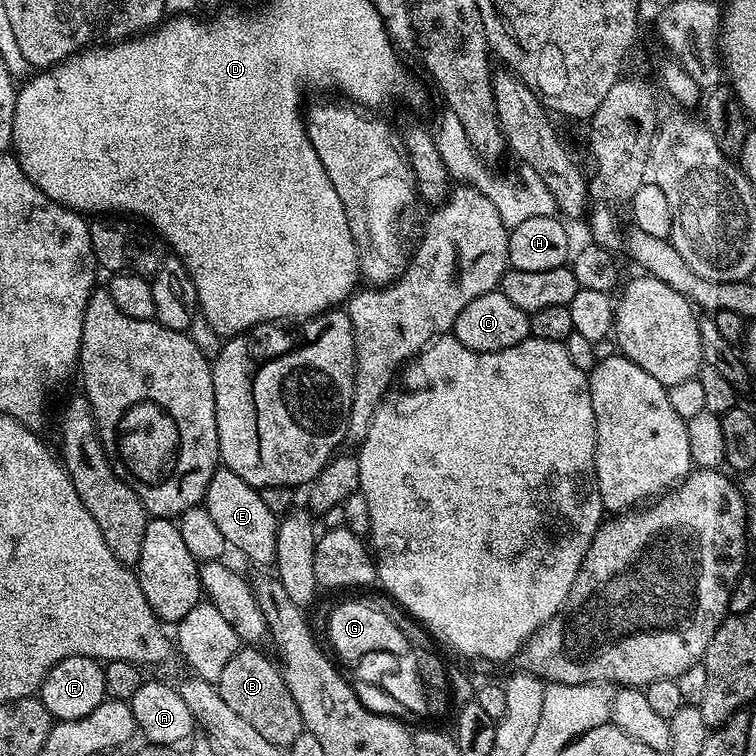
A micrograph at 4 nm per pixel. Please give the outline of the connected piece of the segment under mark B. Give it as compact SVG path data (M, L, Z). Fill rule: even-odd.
M241 646L226 662L222 670L218 687L222 702L230 706L241 718L246 718L266 742L274 742L282 749L287 749L306 731L302 710L298 710L298 702L284 681L284 673L261 649L256 646Z

